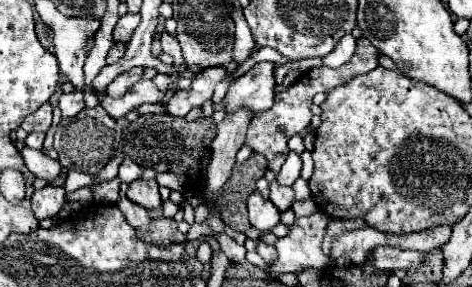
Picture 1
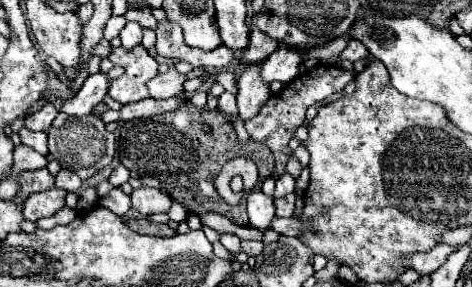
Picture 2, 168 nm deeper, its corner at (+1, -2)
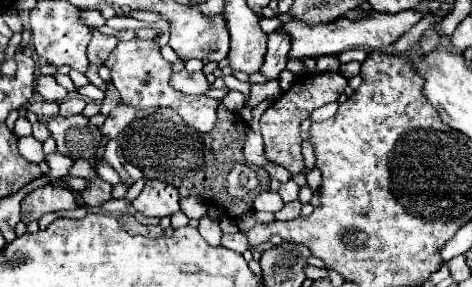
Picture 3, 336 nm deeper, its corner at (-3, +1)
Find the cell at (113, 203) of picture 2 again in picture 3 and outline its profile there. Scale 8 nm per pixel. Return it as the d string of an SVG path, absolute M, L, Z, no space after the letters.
M95 178L95 180L89 180L89 186L85 192L81 192L85 204L89 206L101 206L103 202L111 200L111 184L103 182L101 178Z

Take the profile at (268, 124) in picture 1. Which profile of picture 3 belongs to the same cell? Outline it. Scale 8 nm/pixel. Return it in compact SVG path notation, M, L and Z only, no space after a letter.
M317 72L317 74L301 74L293 80L291 88L281 94L261 116L259 126L263 132L265 142L265 156L285 166L293 176L303 172L303 154L301 154L301 136L299 136L299 124L319 106L325 106L327 102L337 100L347 86L347 78L339 72Z

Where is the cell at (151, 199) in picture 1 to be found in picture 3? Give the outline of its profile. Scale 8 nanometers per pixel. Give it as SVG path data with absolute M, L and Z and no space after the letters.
M147 180L141 194L133 200L133 208L145 216L171 216L179 210L179 194L171 184Z

